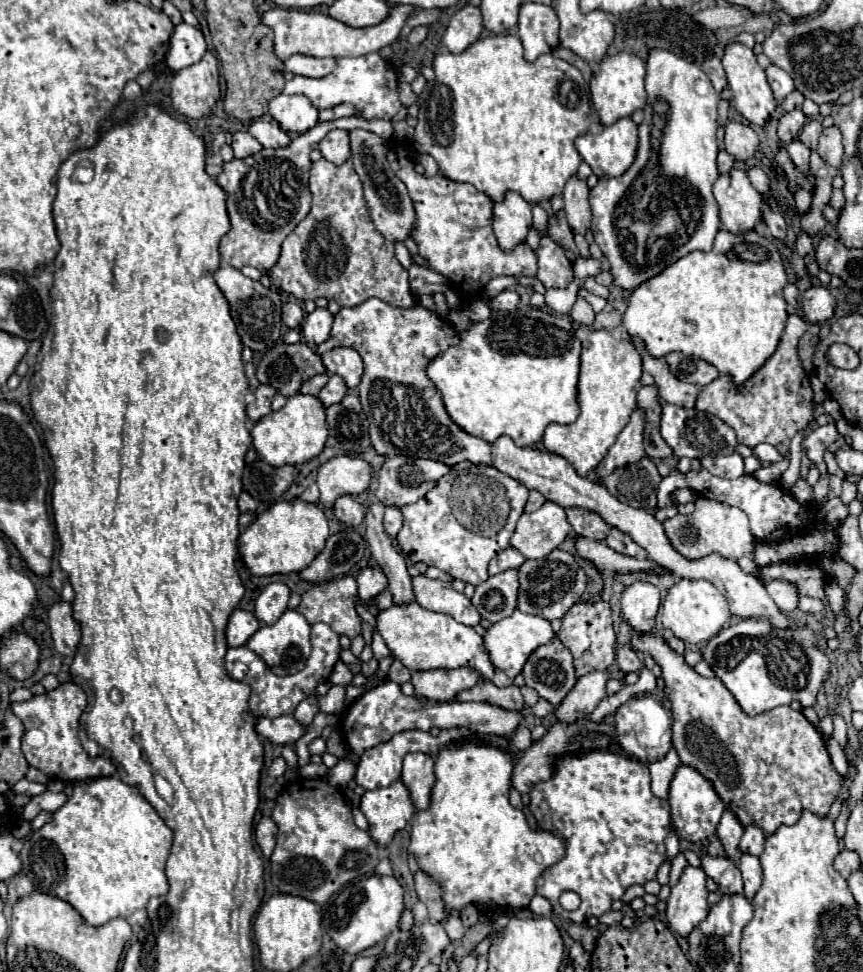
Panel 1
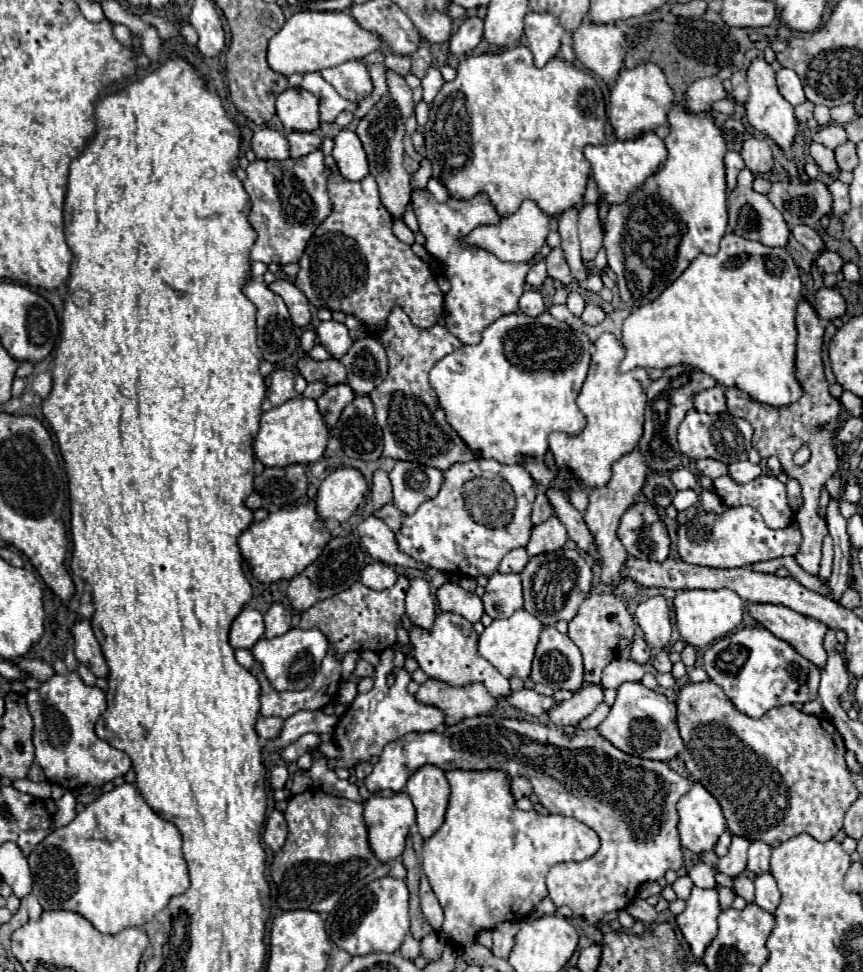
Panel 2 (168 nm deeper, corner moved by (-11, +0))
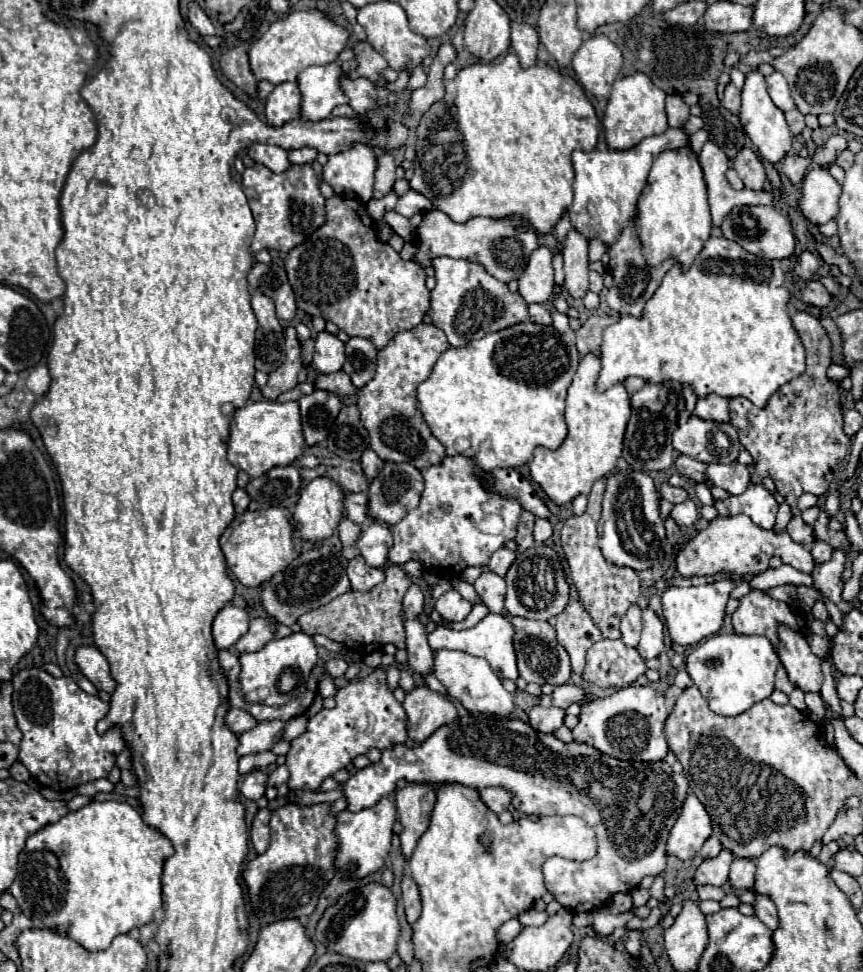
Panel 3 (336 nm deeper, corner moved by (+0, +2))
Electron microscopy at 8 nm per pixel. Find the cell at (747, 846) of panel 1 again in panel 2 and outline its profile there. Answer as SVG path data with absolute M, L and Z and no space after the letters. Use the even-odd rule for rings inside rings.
M755 841L749 847L749 861L747 861L747 869L749 873L753 873L755 877L761 873L769 871L769 857L771 857L771 847L763 841Z

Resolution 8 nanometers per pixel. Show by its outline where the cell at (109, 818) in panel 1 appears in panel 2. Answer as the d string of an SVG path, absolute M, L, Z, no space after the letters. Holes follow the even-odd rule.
M125 783L121 787L115 787L113 791L109 793L103 793L99 795L93 803L89 803L69 825L61 827L61 829L55 829L51 835L47 835L47 839L43 839L35 849L33 853L27 857L29 861L29 867L31 867L31 877L33 877L33 895L37 897L37 901L41 903L41 907L45 911L57 911L57 909L65 909L65 911L73 911L73 913L79 913L83 915L99 933L103 935L117 935L121 933L123 929L127 927L141 927L149 921L153 921L153 917L167 907L169 899L175 897L175 895L181 895L187 887L189 887L189 873L187 873L187 863L185 863L185 857L181 853L181 833L177 831L177 827L169 821L165 821L163 817L159 817L147 803L145 799L137 793L135 785L131 783Z

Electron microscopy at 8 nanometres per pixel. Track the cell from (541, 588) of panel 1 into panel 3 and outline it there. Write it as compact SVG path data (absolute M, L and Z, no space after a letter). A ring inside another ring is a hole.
M534 545L522 551L512 563L512 567L508 569L506 583L508 583L508 593L506 593L504 607L506 607L506 613L514 617L548 621L550 617L560 615L568 603L570 585L566 583L564 569L560 565L556 551L546 545Z

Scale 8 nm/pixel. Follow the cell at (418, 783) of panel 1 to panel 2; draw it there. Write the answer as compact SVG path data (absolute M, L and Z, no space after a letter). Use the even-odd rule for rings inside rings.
M423 765L407 781L405 793L417 811L417 827L423 839L429 839L443 823L449 801L449 783L439 767Z

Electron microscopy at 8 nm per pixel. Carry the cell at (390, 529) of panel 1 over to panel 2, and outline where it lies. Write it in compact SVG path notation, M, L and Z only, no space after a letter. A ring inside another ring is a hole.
M383 505L381 509L377 509L377 511L373 511L373 515L377 517L377 519L381 519L381 521L385 521L387 525L389 525L389 529L391 531L399 531L399 527L401 527L401 519L403 519L403 513L395 507L395 505Z

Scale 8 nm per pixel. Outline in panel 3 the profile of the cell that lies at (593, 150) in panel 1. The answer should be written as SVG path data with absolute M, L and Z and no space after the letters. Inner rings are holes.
M666 129L662 135L646 137L638 145L624 149L624 151L574 151L572 163L574 163L574 203L570 207L570 221L572 225L586 235L588 239L598 237L606 245L614 243L614 235L626 223L630 223L630 215L634 215L634 203L638 201L638 195L642 187L646 185L650 167L660 151L664 149L676 149L688 143L688 135L680 129Z

